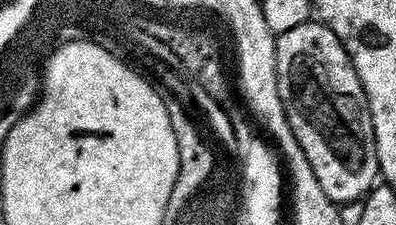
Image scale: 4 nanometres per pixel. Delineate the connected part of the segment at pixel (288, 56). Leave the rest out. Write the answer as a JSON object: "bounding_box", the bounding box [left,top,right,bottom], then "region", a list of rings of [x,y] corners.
{"bounding_box":[276,19,380,202],"region":[[[313,19],[276,38],[278,95],[290,127],[306,155],[322,191],[334,202],[359,202],[377,184],[380,164],[372,116],[362,83],[330,27]]]}

